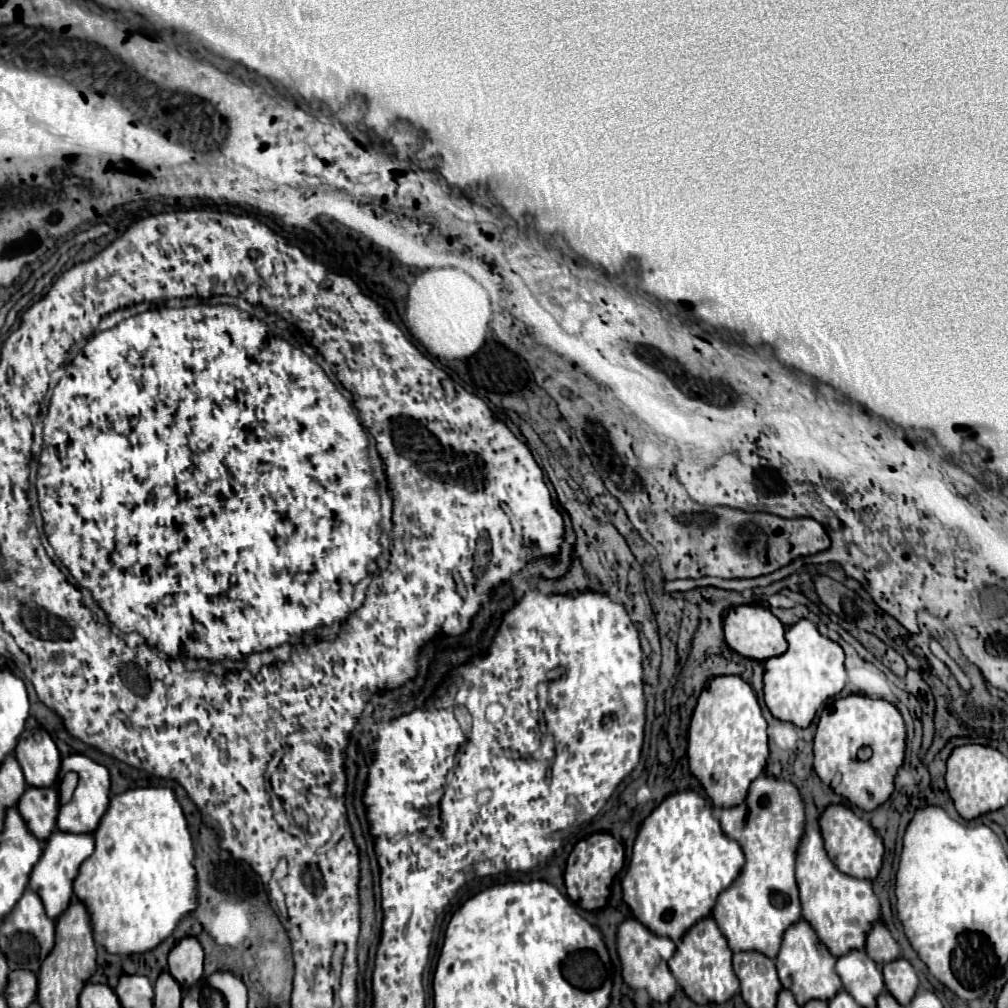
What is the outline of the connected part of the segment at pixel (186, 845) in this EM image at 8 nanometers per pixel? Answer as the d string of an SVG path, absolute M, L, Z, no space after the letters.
M139 787L139 789L129 789L125 793L113 795L109 799L109 809L107 813L101 817L101 823L97 827L97 831L93 833L95 839L95 851L93 855L89 855L89 859L85 859L85 863L81 863L79 867L79 875L73 881L73 893L77 895L77 899L81 903L85 903L89 917L91 917L91 927L93 927L93 937L99 945L103 945L109 953L145 953L153 947L157 947L163 939L167 939L175 925L181 921L183 915L187 915L189 911L193 911L197 907L197 899L195 899L195 867L193 867L193 843L191 843L191 835L189 835L189 827L183 815L183 809L179 805L179 801L175 799L175 793L167 787Z

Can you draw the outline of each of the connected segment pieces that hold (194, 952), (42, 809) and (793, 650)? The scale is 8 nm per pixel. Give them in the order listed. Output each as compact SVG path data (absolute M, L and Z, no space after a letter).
M183 937L169 953L169 973L179 985L191 987L203 975L203 949L195 937Z
M27 787L17 801L17 809L29 831L39 841L45 841L57 823L59 795L53 787Z
M801 619L785 629L787 651L783 655L765 661L763 693L765 705L773 717L789 721L797 727L809 727L817 709L829 699L841 693L845 687L845 653L841 645L829 637L823 637L809 619Z

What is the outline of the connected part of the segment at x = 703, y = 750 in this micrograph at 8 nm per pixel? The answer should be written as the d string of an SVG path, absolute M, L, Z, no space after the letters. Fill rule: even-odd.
M713 677L701 691L689 725L687 757L691 773L701 781L715 807L735 807L745 801L751 781L765 769L769 747L761 707L741 677Z

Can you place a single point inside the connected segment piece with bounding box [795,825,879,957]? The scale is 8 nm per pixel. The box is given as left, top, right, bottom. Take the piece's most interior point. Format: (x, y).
(841, 909)

